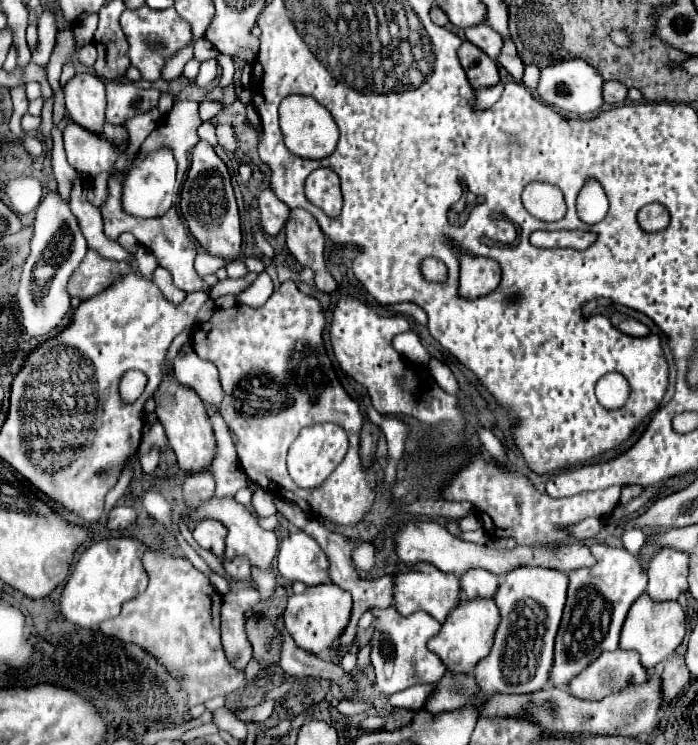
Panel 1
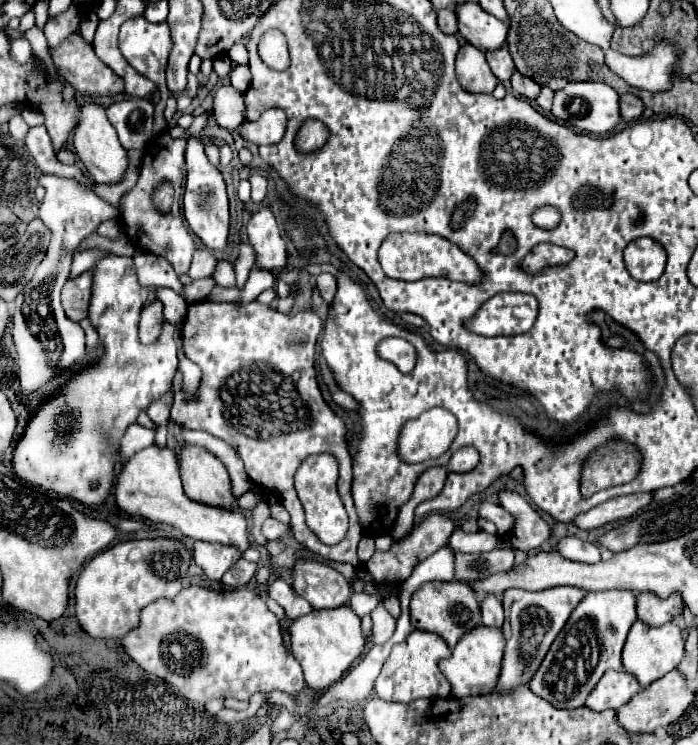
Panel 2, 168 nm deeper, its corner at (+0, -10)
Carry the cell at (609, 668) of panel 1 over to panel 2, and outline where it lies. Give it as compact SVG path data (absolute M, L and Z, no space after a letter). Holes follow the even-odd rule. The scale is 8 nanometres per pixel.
M607 671L597 687L589 693L585 707L603 711L603 709L619 709L625 705L637 691L639 691L639 681L627 673L627 671Z

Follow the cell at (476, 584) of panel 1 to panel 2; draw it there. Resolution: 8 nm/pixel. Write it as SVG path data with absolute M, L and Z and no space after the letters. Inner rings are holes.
M485 595L485 599L481 601L481 617L483 623L489 627L503 625L503 605L495 595Z

